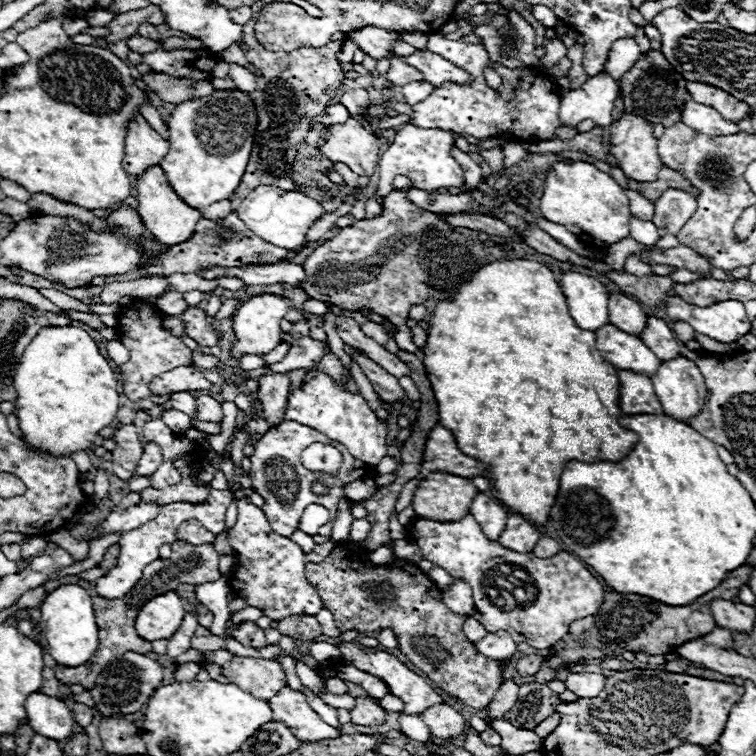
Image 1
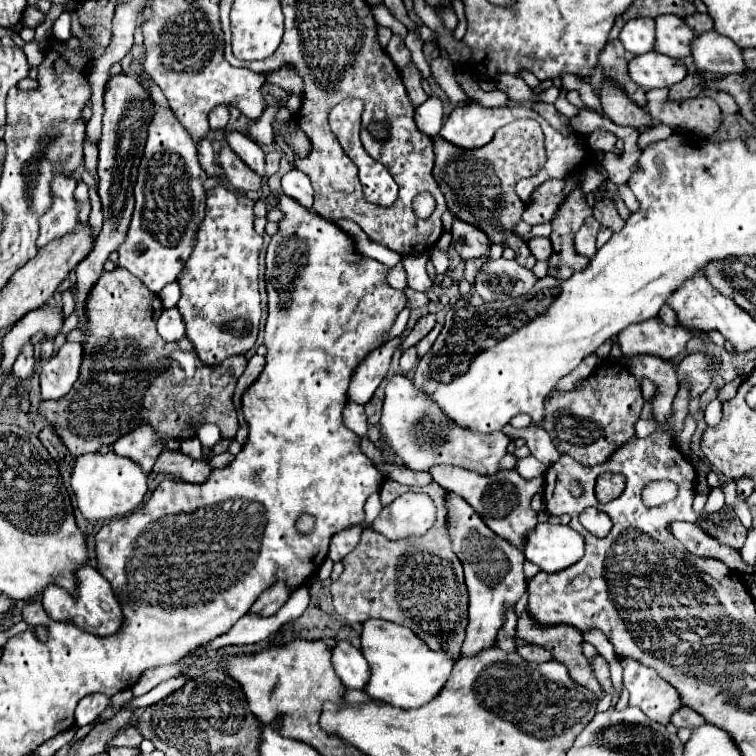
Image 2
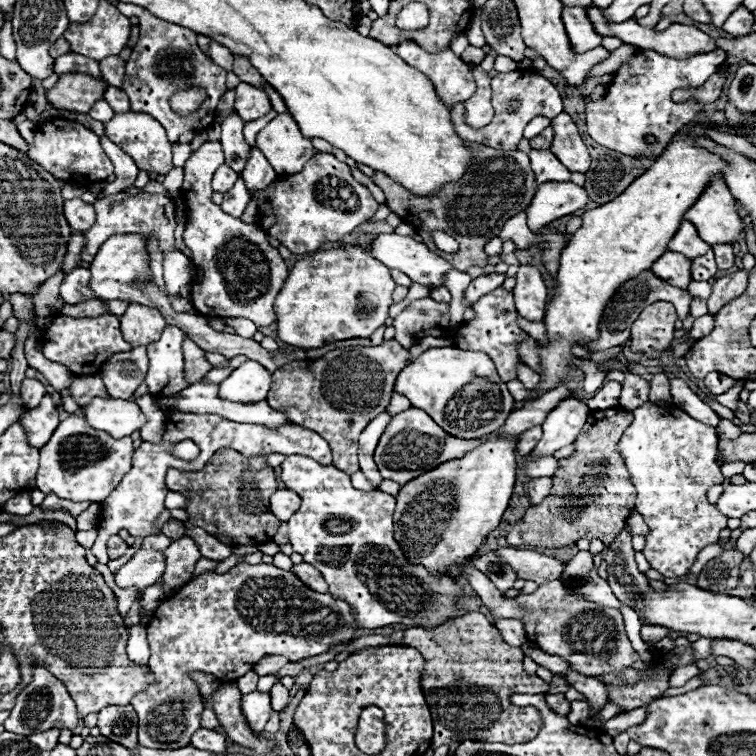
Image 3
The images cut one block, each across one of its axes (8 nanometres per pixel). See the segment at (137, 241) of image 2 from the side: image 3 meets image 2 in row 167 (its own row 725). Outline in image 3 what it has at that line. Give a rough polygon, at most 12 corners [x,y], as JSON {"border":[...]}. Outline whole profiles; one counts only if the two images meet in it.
{"border":[[240,562],[162,600],[140,746],[190,744],[188,672],[240,678],[350,642],[344,600]]}

